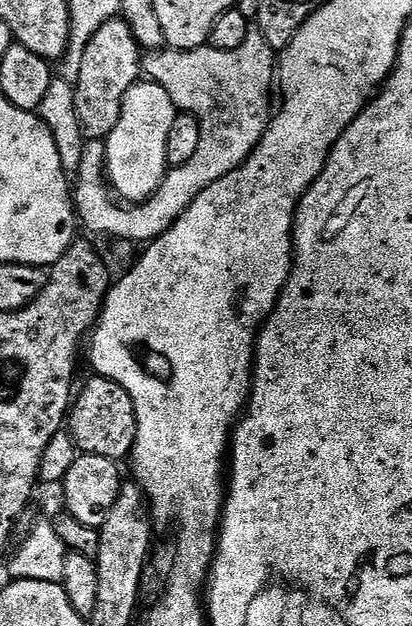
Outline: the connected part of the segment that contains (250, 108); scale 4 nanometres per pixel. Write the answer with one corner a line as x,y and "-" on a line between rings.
250,31
236,50
165,47
149,52
142,61
143,76
157,81
176,106
200,121
198,149
184,166
169,168
156,194
147,201
127,205
114,199
110,192
103,144
85,144
80,167
74,173
74,208
79,224
116,241
151,243
161,237
210,183
218,183
218,179
230,175
256,150
274,109
272,93
274,97
277,65
273,49
258,31

